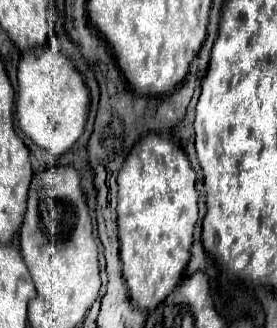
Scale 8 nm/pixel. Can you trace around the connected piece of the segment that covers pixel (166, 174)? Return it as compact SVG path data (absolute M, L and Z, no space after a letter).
M158 134L144 136L130 150L120 170L116 222L118 222L118 238L120 238L122 276L128 286L128 296L132 304L144 312L150 312L160 302L164 302L164 298L174 290L174 286L184 276L184 268L190 260L194 224L198 220L198 194L194 184L196 184L196 174L184 150L172 140L160 138Z

